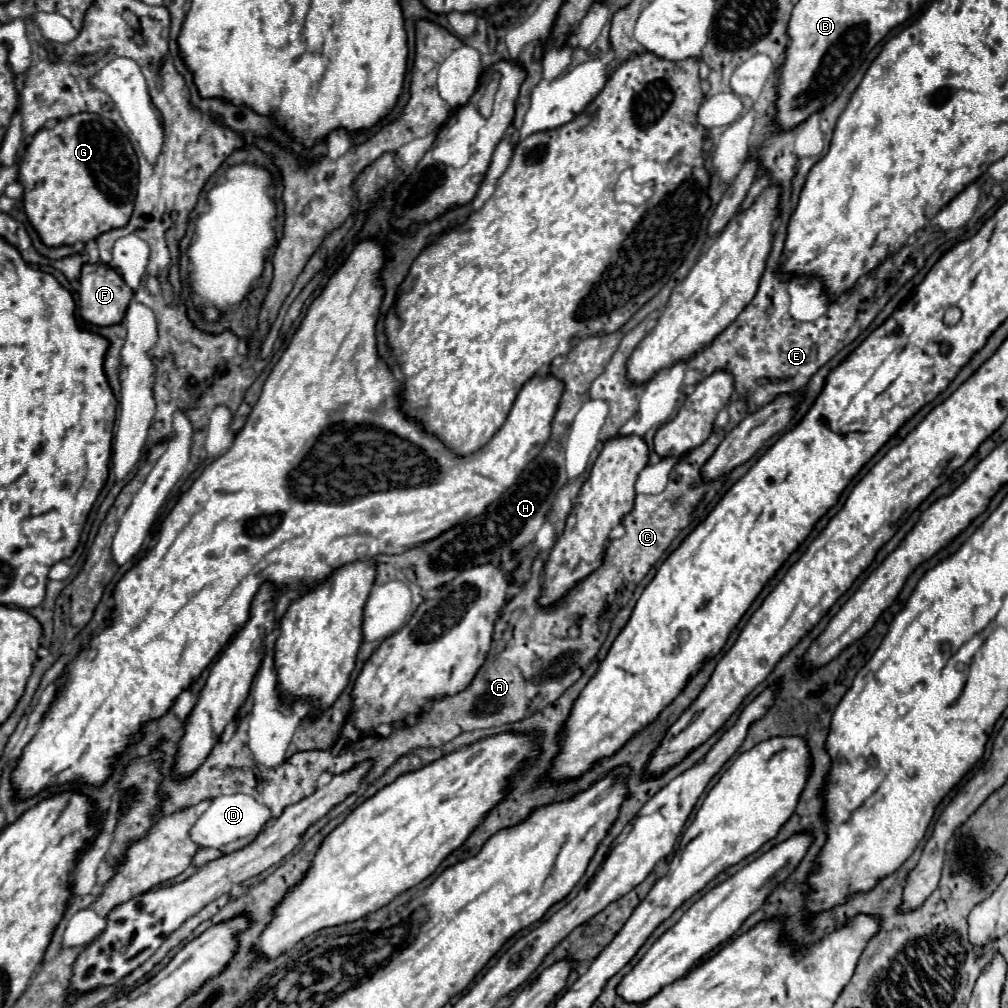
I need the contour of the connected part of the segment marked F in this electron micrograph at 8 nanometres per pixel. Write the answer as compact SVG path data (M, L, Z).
M98 261L98 263L86 263L82 267L80 275L80 315L84 321L106 327L116 325L124 319L124 311L132 299L132 289L124 283L122 275L116 273L110 265Z

